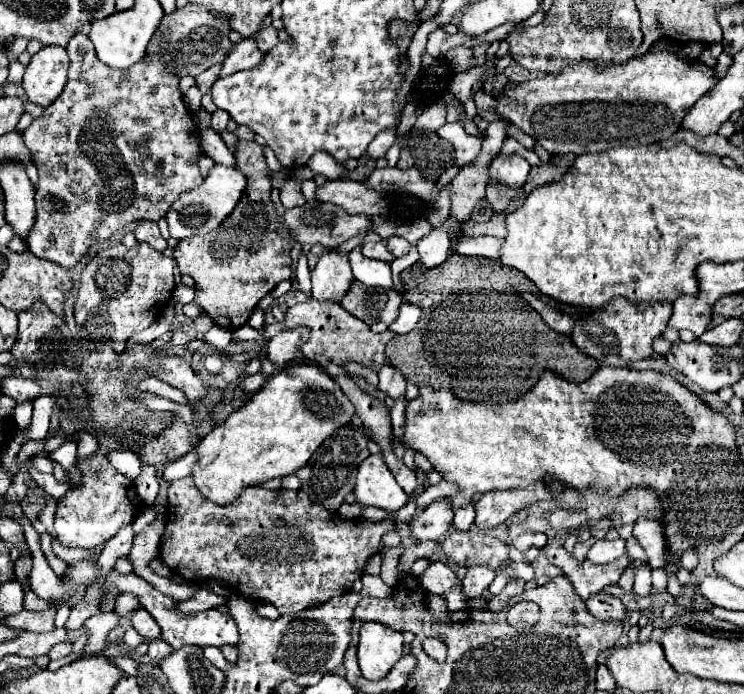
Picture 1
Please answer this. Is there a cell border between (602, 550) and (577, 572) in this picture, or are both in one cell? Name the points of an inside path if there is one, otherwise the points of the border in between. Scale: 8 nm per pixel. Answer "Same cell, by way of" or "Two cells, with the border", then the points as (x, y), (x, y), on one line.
Two cells, with the border (586, 560), (591, 561), (591, 563), (596, 563), (597, 565), (606, 565), (611, 564), (612, 562), (618, 562), (618, 560), (626, 558)

